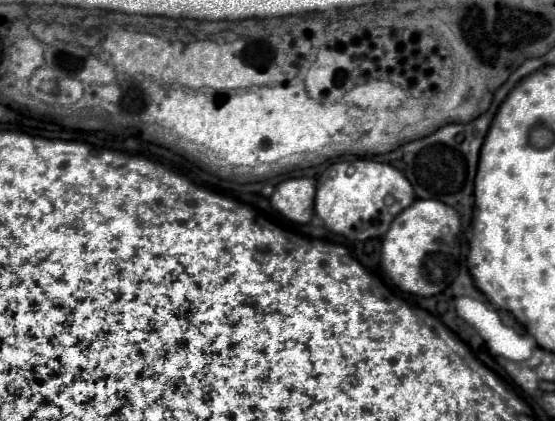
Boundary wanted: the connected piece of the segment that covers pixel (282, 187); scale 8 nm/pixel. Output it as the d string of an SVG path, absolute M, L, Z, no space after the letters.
M307 177L287 179L279 183L275 193L271 195L271 207L289 221L299 225L311 221L313 203L315 203L315 181Z

